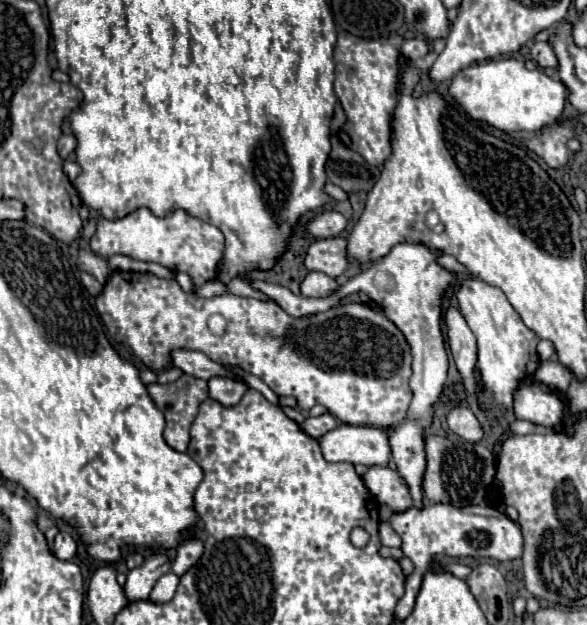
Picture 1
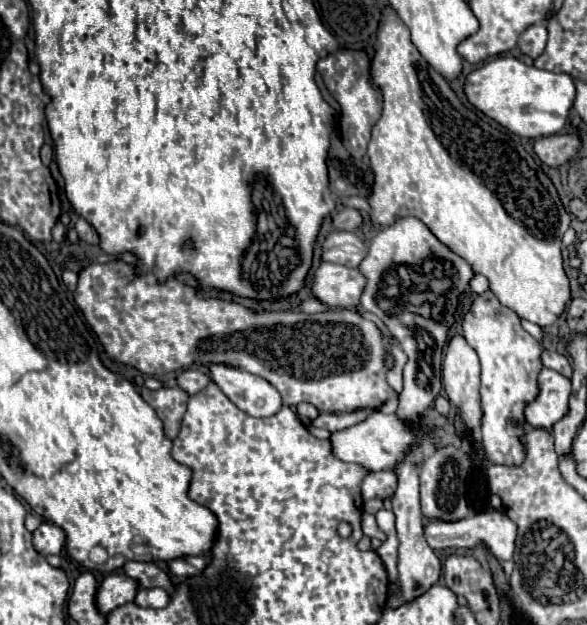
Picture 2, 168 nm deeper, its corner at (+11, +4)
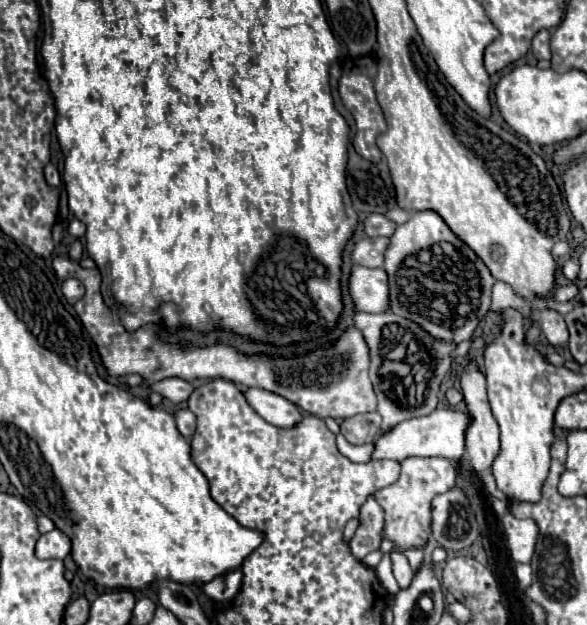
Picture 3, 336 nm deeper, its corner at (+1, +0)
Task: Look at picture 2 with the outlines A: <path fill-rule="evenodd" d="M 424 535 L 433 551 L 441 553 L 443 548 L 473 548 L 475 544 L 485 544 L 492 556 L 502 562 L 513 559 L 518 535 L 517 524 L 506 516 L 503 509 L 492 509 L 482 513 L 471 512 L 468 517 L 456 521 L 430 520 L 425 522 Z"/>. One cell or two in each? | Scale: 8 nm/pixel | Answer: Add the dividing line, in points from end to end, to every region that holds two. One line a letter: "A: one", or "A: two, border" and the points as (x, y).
A: one

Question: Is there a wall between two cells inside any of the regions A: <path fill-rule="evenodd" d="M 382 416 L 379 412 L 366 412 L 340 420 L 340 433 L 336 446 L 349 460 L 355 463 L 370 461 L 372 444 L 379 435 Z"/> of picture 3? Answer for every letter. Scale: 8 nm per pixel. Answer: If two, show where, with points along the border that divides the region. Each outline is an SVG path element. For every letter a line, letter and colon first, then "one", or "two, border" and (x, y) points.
A: two, border (339, 433), (350, 443), (371, 443)

